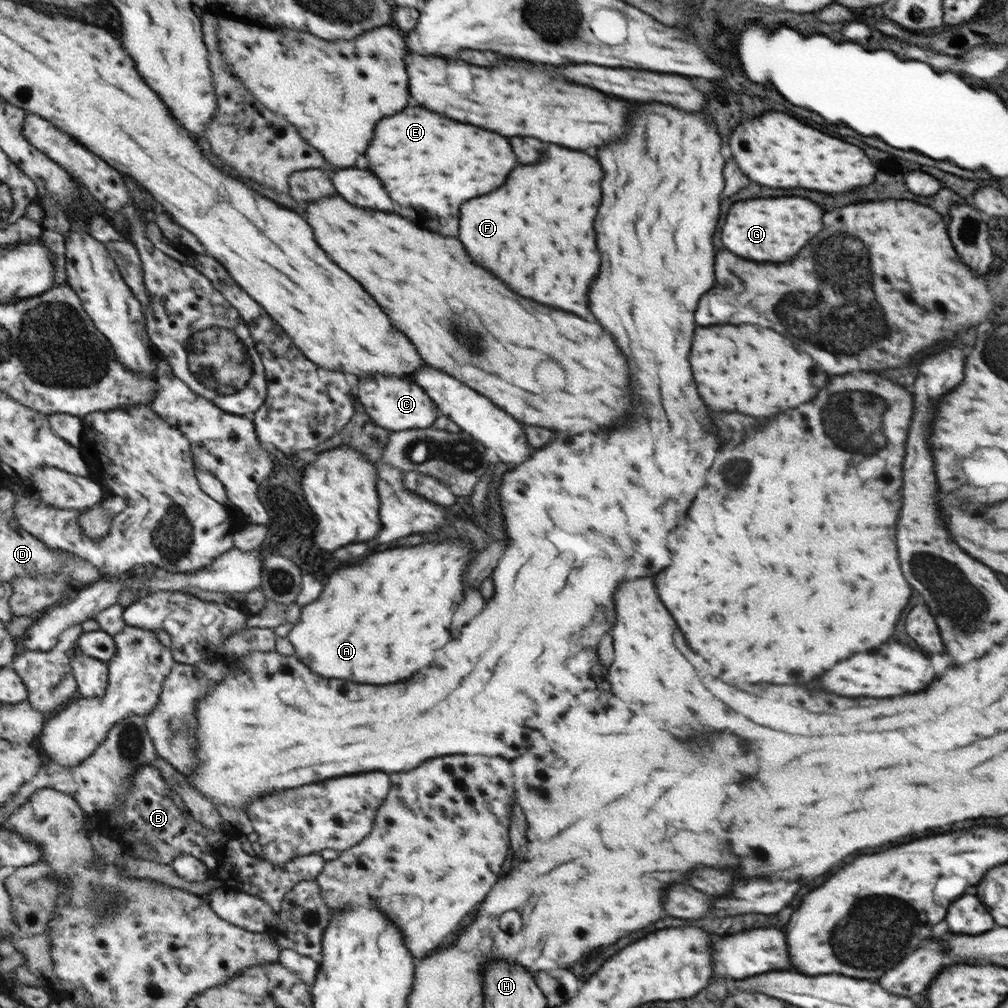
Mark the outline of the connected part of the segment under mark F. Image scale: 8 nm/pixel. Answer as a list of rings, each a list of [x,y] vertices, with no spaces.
[[[550,144],[542,160],[514,168],[514,176],[510,176],[498,192],[490,192],[474,202],[470,200],[470,204],[462,208],[462,236],[458,236],[458,240],[470,248],[470,256],[474,256],[478,264],[486,264],[486,268],[498,272],[514,292],[522,292],[522,296],[530,296],[554,308],[578,312],[578,316],[586,316],[586,320],[596,320],[588,310],[586,294],[600,266],[594,218],[602,200],[602,176],[598,160],[584,152]]]

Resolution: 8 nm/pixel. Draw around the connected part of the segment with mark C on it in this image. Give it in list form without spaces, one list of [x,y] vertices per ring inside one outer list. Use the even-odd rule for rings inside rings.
[[[372,376],[370,380],[360,380],[358,384],[360,404],[366,408],[365,412],[374,420],[374,423],[394,432],[433,428],[439,416],[442,415],[441,411],[425,389],[418,386],[418,383],[414,384],[412,380],[412,378],[400,380],[400,378],[386,378],[386,376]]]

